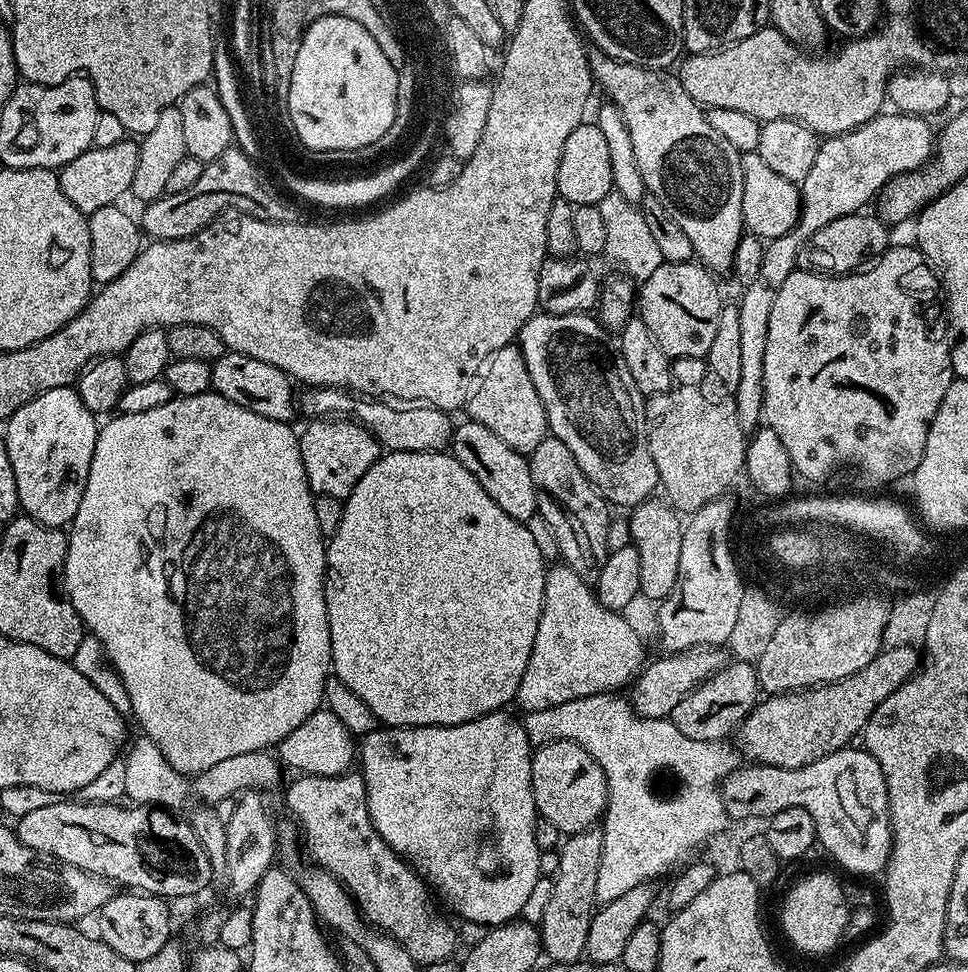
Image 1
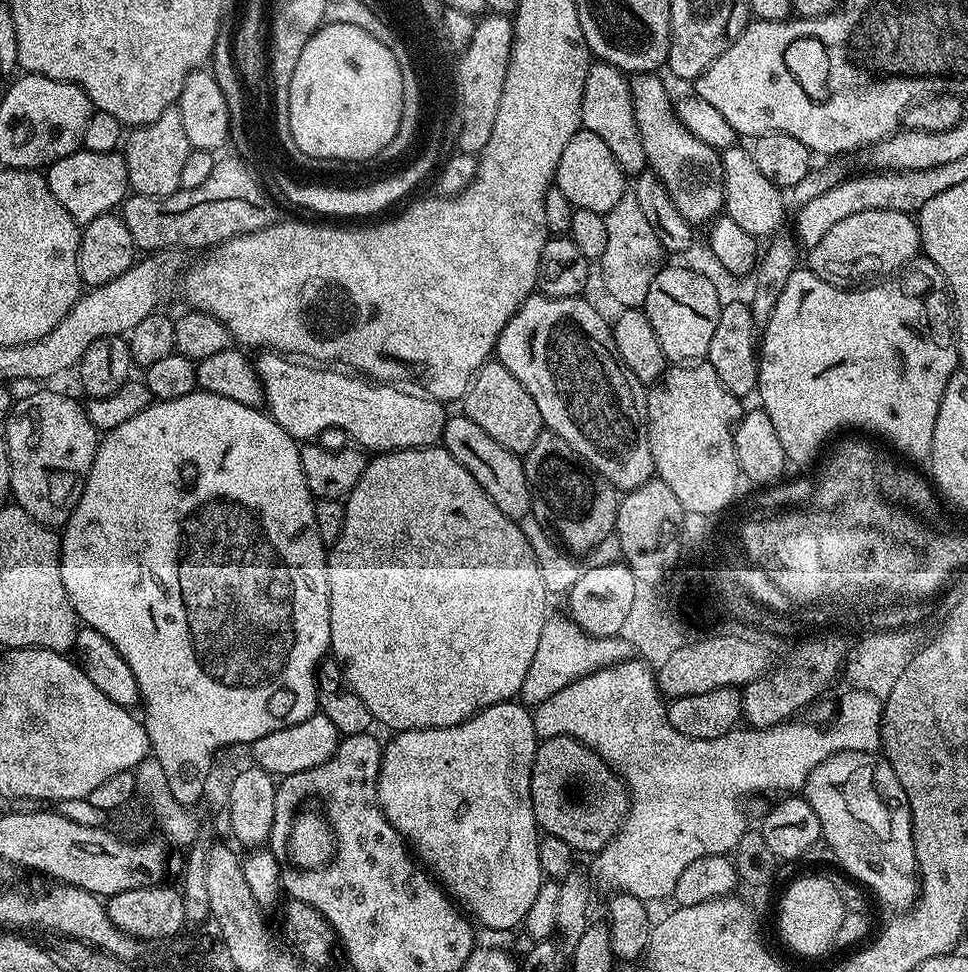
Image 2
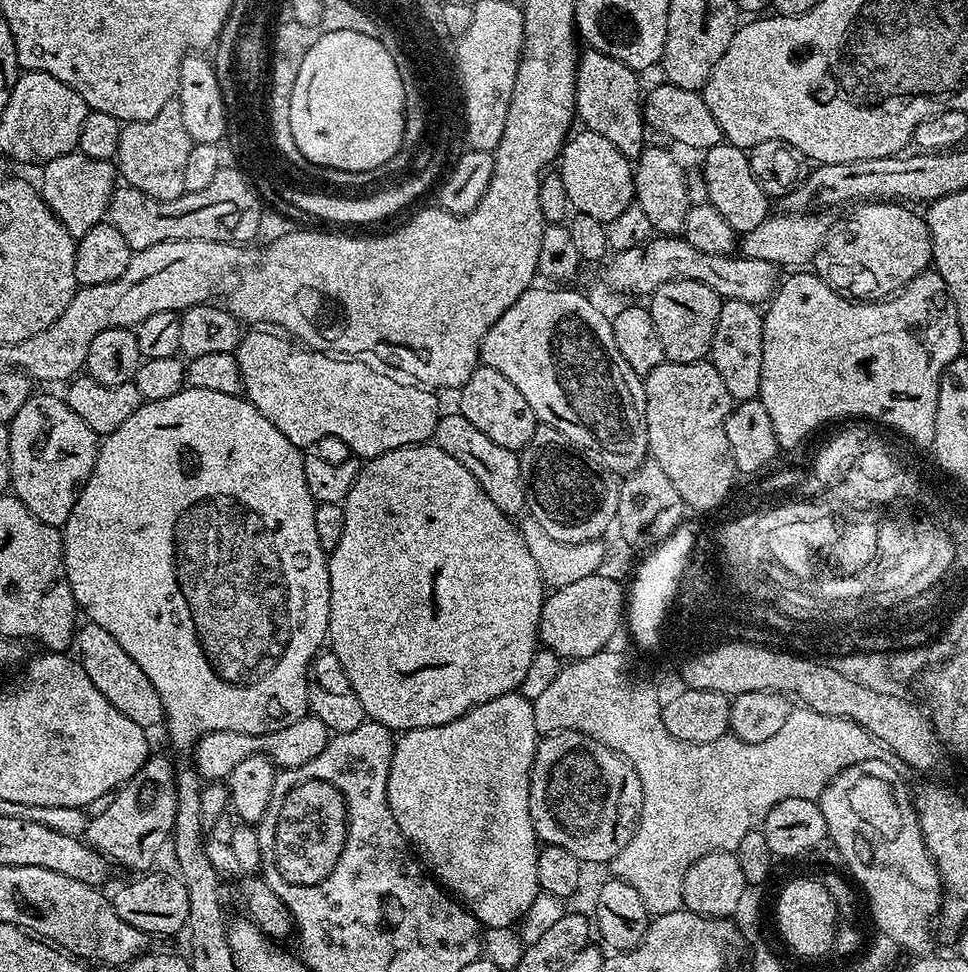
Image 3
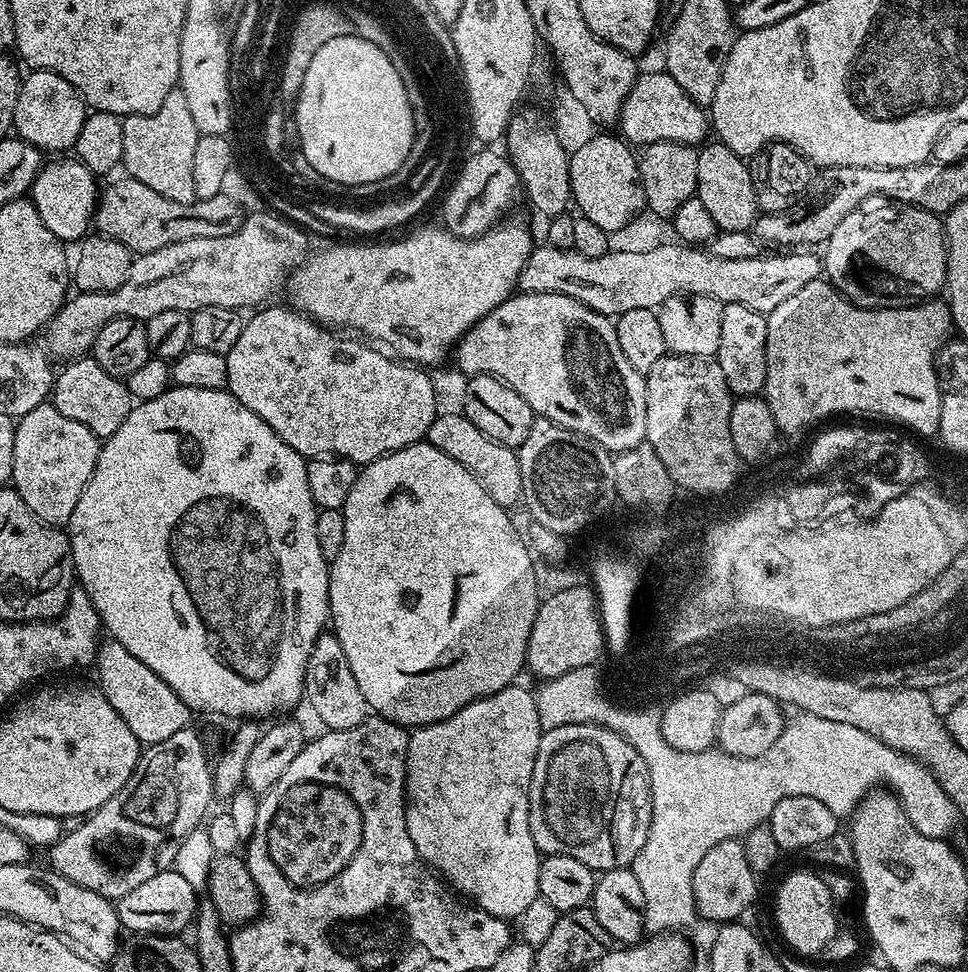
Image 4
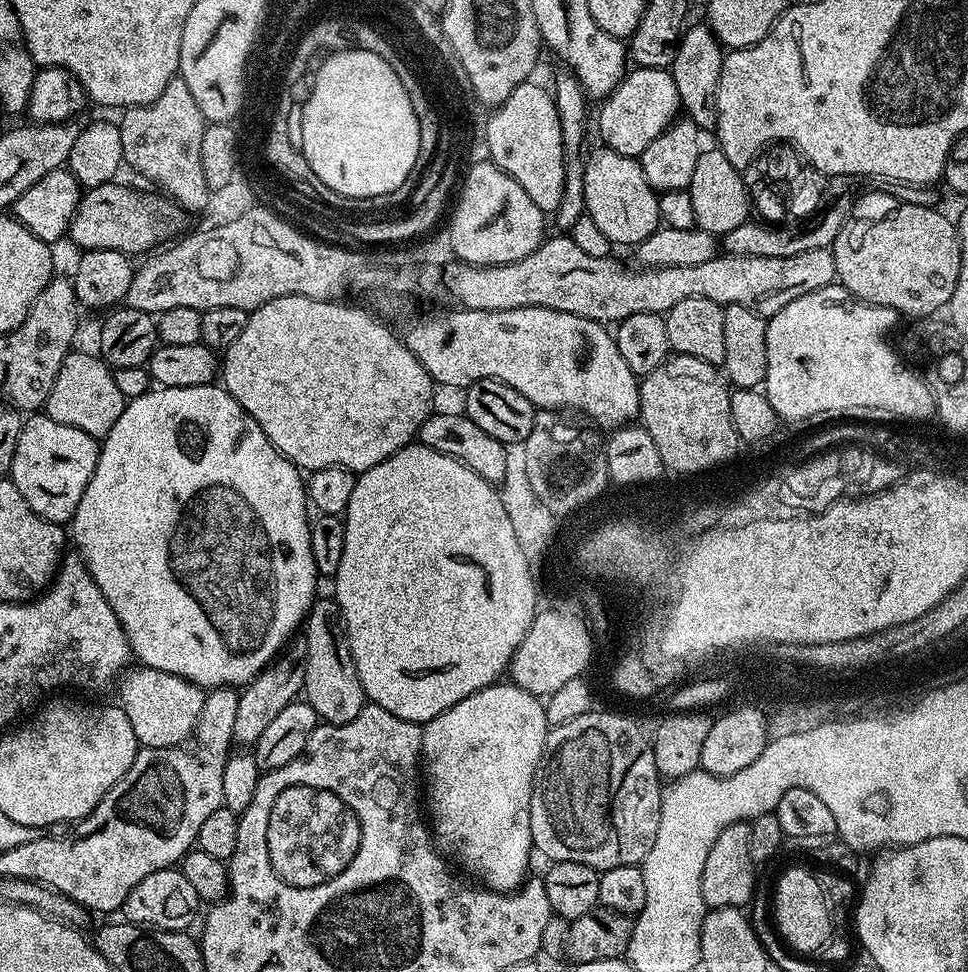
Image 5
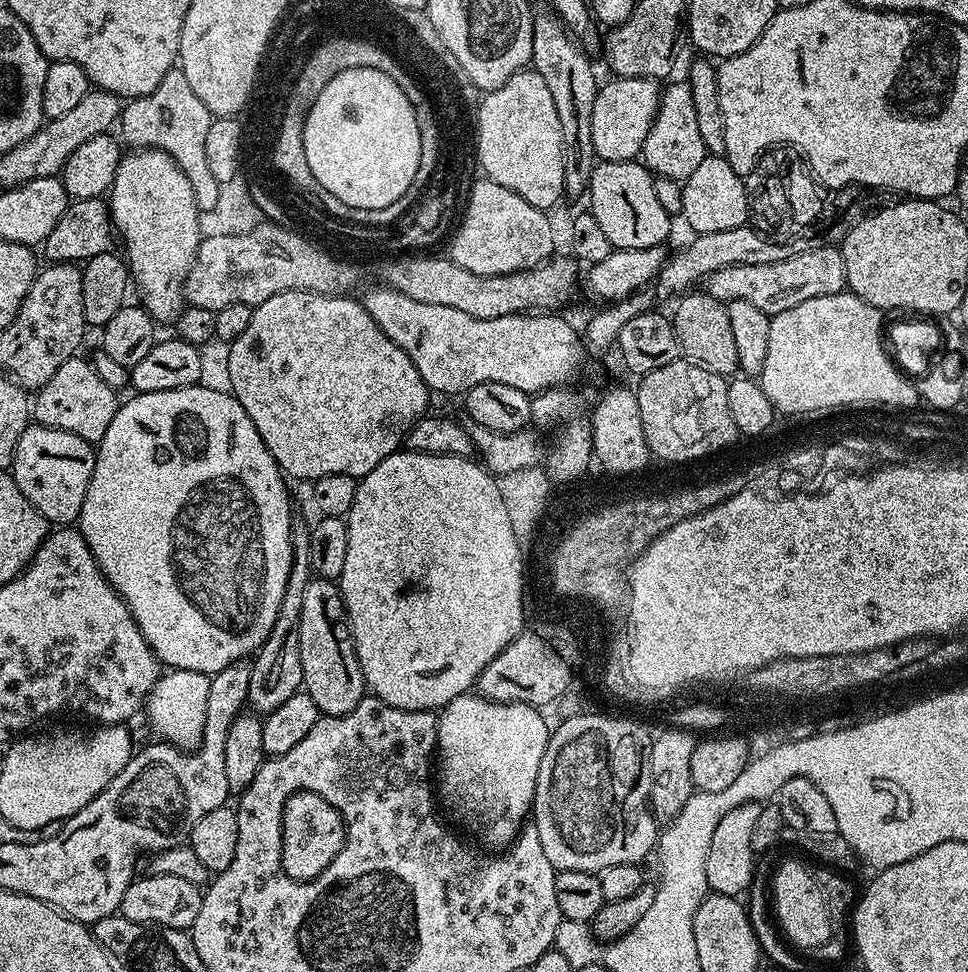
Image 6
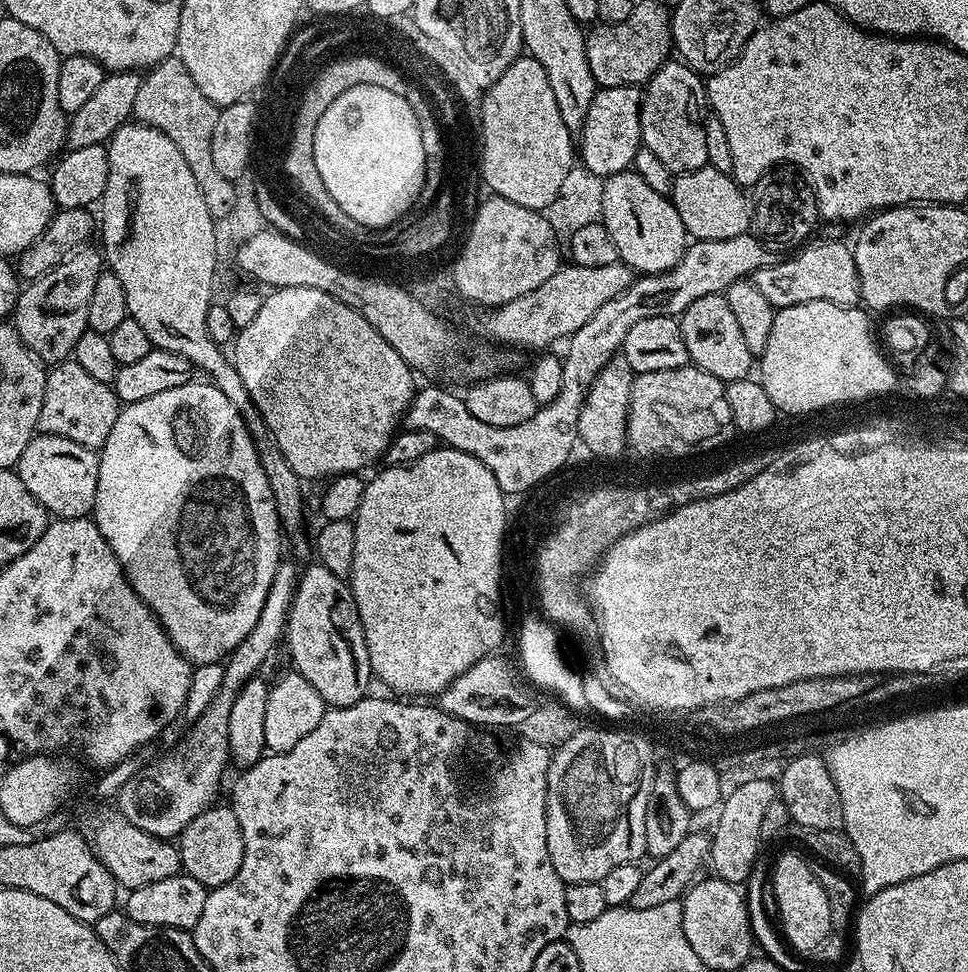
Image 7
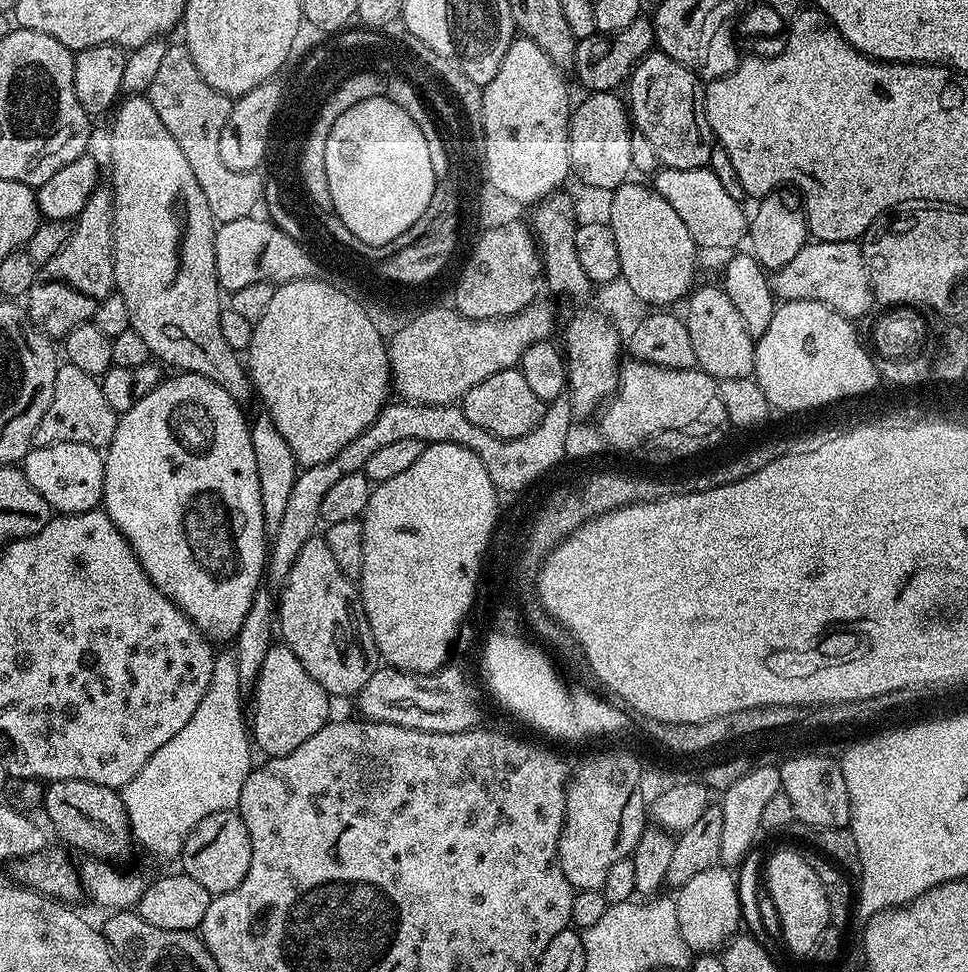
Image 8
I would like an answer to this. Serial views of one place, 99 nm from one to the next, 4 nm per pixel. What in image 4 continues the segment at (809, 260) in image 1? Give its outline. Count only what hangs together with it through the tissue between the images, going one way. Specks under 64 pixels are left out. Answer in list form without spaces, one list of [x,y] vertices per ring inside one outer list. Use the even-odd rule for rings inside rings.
[[[908,204],[857,210],[846,214],[822,248],[822,272],[840,295],[859,308],[894,308],[904,302],[932,298],[948,279],[948,241],[944,238],[944,220],[935,212],[912,208]]]

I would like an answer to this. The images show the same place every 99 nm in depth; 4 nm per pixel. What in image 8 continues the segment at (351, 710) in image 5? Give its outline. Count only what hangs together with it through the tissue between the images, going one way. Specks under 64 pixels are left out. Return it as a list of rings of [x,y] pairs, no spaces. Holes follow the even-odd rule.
[[[323,535],[311,536],[302,550],[298,550],[298,558],[294,558],[294,566],[290,566],[290,574],[282,585],[284,593],[278,596],[278,632],[282,635],[283,643],[306,666],[306,674],[322,686],[329,697],[352,696],[355,697],[370,682],[370,674],[374,674],[381,663],[380,653],[376,651],[374,634],[370,634],[370,622],[364,613],[360,601],[360,589],[354,583],[353,577],[342,574],[338,561],[330,551]]]

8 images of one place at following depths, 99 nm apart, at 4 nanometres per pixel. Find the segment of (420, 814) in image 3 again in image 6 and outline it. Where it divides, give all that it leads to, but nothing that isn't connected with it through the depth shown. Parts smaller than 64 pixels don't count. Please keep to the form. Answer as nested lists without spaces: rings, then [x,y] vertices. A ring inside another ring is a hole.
[[[465,694],[454,698],[442,709],[436,721],[436,747],[438,749],[438,764],[440,760],[440,784],[438,780],[438,792],[444,795],[444,804],[448,808],[453,808],[460,816],[465,816],[470,823],[476,827],[476,832],[489,844],[489,849],[504,850],[511,845],[512,841],[520,834],[520,829],[524,827],[532,811],[532,799],[536,789],[536,779],[538,778],[538,766],[542,762],[542,754],[548,745],[550,731],[543,718],[540,716],[540,708],[531,704],[514,704],[499,700],[488,700],[479,694]]]

